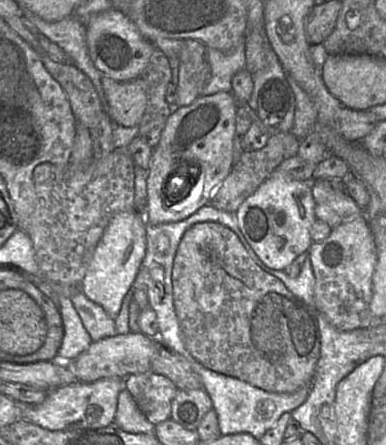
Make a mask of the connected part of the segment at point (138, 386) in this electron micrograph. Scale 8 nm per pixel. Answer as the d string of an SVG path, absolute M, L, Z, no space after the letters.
M153 371L130 374L124 378L124 387L153 425L171 418L172 401L178 388L166 376Z

